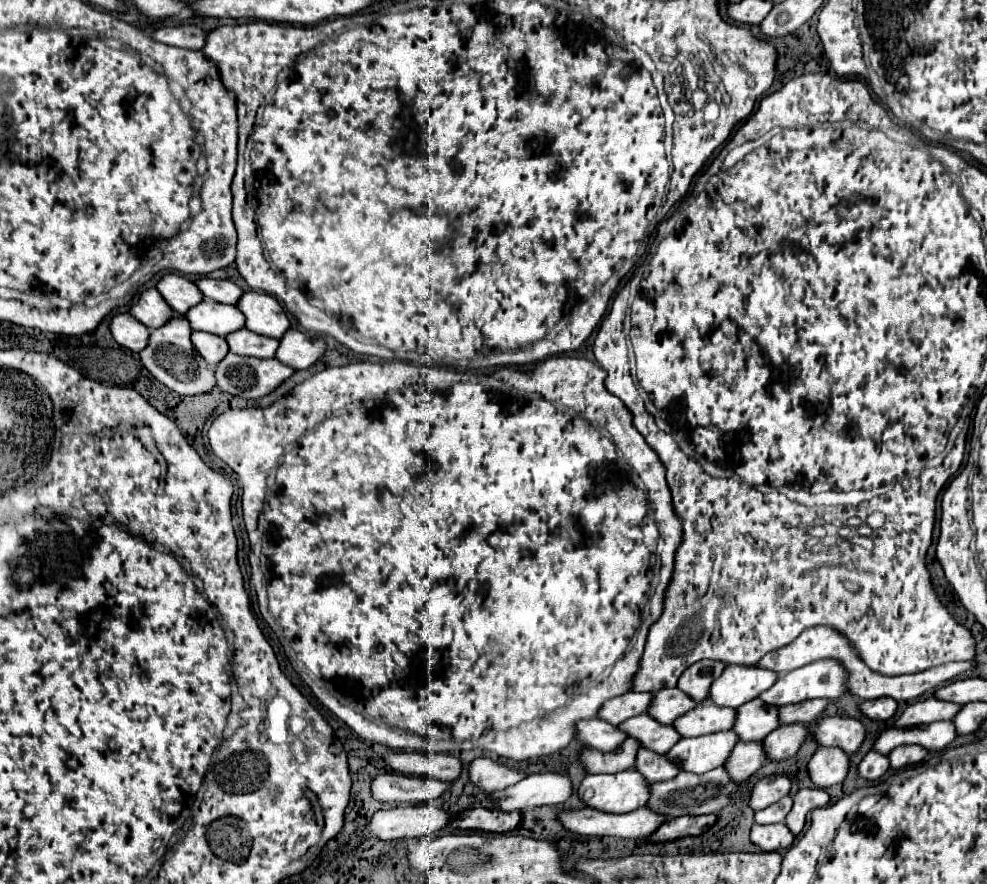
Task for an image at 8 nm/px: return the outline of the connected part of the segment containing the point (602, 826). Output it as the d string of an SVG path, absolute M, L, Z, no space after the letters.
M585 807L579 811L563 811L559 813L559 819L567 829L579 835L613 835L625 839L651 837L667 821L665 815L651 811L649 807L641 807L623 815Z

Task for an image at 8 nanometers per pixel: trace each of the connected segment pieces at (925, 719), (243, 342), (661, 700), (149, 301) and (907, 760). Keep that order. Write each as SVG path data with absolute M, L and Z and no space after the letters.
M927 697L923 701L911 703L903 715L895 721L895 727L913 727L913 725L925 725L933 721L953 719L961 711L961 705L941 701L937 697Z
M239 329L237 333L231 333L227 337L229 349L235 355L247 355L247 357L257 357L257 359L271 359L275 357L275 351L279 347L277 339L257 335L249 329Z
M661 689L653 693L653 705L649 707L649 715L657 717L661 723L673 723L677 717L685 715L687 711L695 709L699 703L691 699L681 689Z
M153 287L143 291L141 299L131 307L131 315L137 317L143 325L147 325L149 329L159 329L161 325L165 325L167 321L175 319L175 317L183 317L181 313L175 313L165 299L161 297L161 293Z
M901 745L889 753L889 761L893 769L903 769L907 765L917 765L927 757L929 751L925 751L921 745Z

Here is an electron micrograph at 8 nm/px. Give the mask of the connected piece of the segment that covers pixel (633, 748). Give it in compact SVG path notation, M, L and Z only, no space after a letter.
M629 737L625 745L617 747L615 751L603 753L597 749L587 749L581 753L581 761L585 763L589 773L617 773L617 771L627 771L635 767L637 751L641 743L635 737Z

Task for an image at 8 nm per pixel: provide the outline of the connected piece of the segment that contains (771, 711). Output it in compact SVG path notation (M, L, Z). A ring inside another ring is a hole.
M753 699L739 707L737 725L733 729L737 729L741 741L761 741L779 725L779 707L767 705L761 699Z

